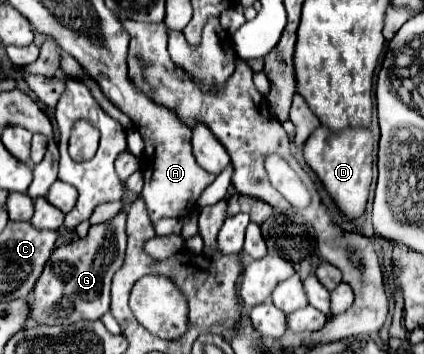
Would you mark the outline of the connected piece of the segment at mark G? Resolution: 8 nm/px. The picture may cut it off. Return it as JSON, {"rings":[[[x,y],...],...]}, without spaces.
{"rings":[[[127,210],[113,220],[89,228],[83,240],[63,244],[53,250],[29,298],[29,318],[33,326],[67,326],[79,320],[97,320],[109,310],[111,278],[125,260],[125,220]]]}

